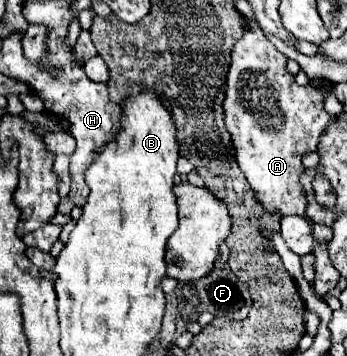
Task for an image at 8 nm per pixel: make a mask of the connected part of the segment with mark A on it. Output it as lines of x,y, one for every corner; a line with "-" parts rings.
243,20
245,34
235,42
231,54
231,68
227,76
227,92
225,92
225,124
231,134
235,146
235,158
245,178
253,186
259,202
269,212
279,214
301,214
305,216
305,194
299,186
299,174
303,170
301,156
305,152
315,152
319,144
319,136
331,116
323,108
323,96
313,86
299,86
295,78
287,72
287,58
265,38
263,30
255,20

